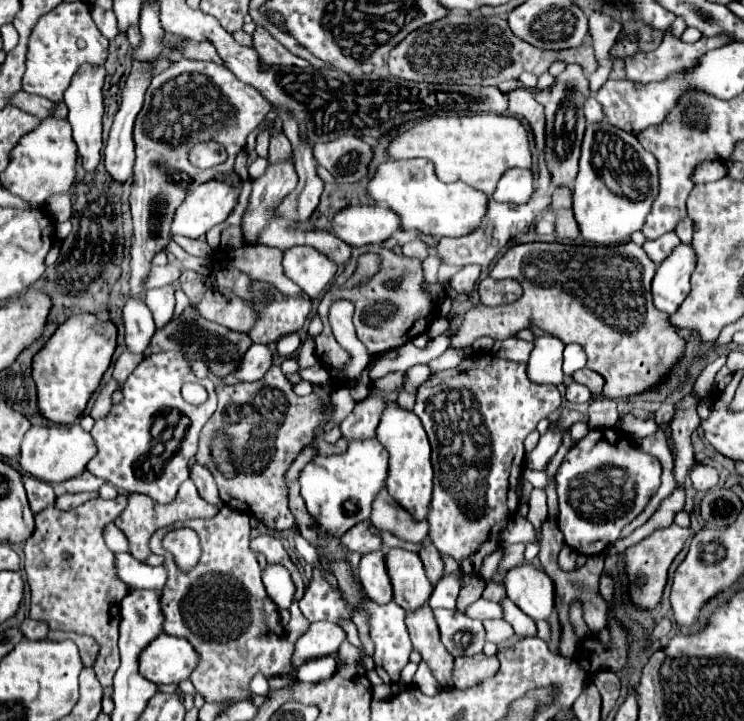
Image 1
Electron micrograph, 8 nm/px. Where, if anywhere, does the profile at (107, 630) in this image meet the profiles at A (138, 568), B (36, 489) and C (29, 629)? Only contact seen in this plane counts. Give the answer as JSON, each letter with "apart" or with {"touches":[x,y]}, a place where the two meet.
{"A":{"touches":[117,576]},"B":{"touches":[43,508]},"C":{"touches":[39,619]}}

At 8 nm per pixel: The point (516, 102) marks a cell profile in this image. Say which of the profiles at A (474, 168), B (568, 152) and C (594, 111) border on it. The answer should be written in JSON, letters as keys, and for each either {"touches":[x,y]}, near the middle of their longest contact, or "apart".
{"A":{"touches":[518,118]},"B":{"touches":[540,104]},"C":"apart"}

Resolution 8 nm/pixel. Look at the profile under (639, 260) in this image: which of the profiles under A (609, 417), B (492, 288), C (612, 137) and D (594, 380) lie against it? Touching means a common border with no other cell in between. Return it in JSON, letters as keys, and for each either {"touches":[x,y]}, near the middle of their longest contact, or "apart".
{"A":{"touches":[608,397]},"B":{"touches":[510,301]},"C":{"touches":[605,245]},"D":{"touches":[599,375]}}

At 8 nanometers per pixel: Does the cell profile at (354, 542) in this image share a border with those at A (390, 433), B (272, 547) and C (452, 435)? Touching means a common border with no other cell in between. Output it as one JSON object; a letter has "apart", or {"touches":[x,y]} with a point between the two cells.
{"A":"apart","B":"apart","C":"apart"}

